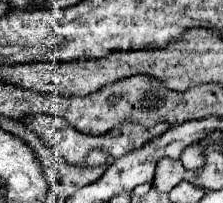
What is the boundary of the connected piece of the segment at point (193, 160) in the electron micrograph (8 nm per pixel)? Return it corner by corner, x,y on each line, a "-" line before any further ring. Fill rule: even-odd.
192,144
192,146
184,148
180,158
182,158
184,166
188,166
188,168
200,168
204,164
204,156
202,156
200,144

